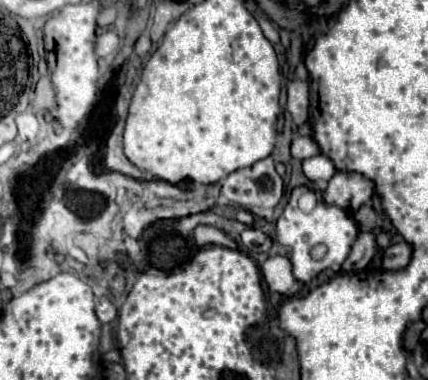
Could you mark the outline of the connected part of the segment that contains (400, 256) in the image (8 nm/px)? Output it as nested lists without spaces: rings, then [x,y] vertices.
[[[406,241],[394,243],[394,245],[390,245],[390,247],[384,251],[384,255],[382,255],[382,267],[384,267],[386,271],[402,269],[402,267],[408,265],[410,253],[412,253],[412,249],[410,249],[410,245],[408,245]]]

